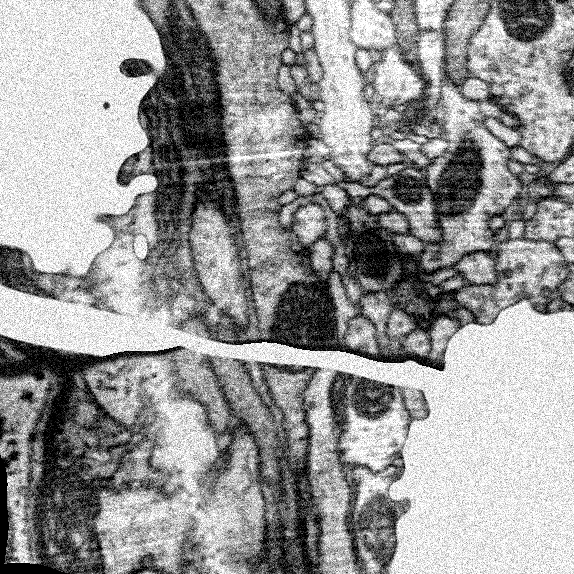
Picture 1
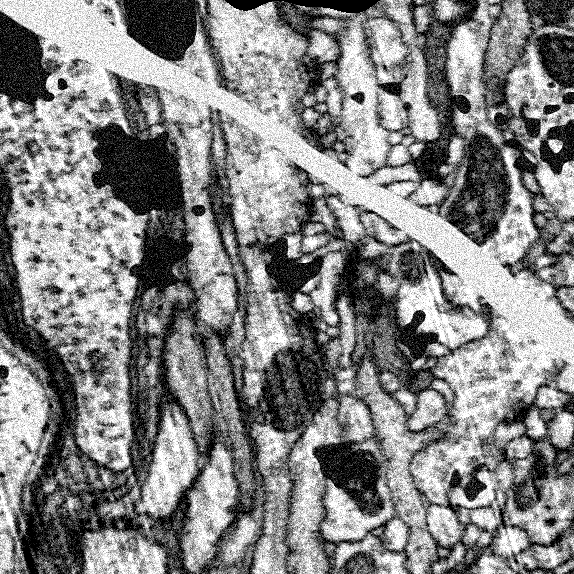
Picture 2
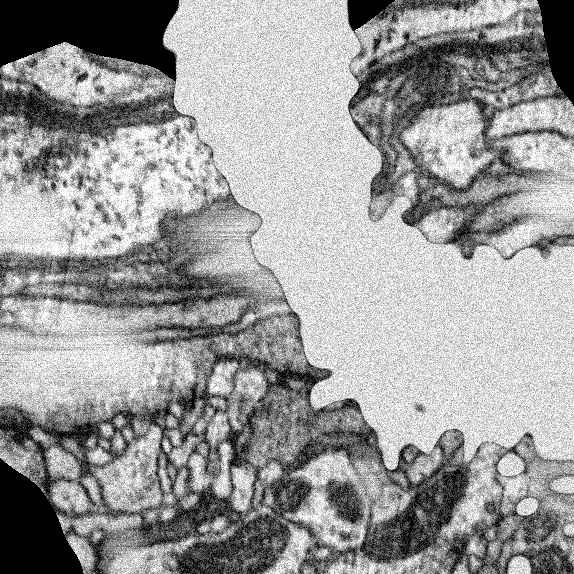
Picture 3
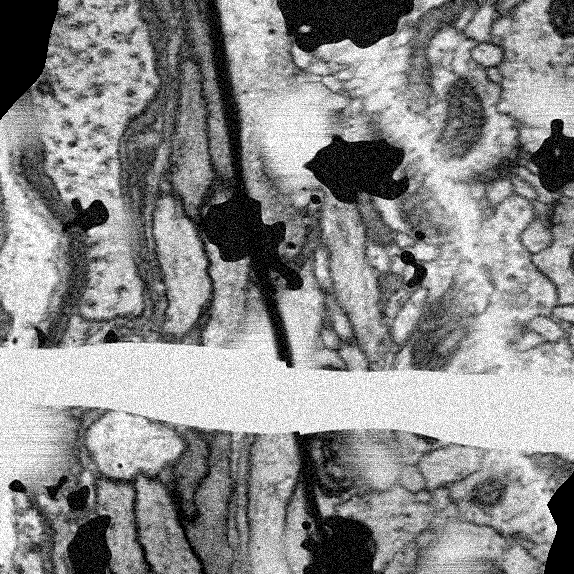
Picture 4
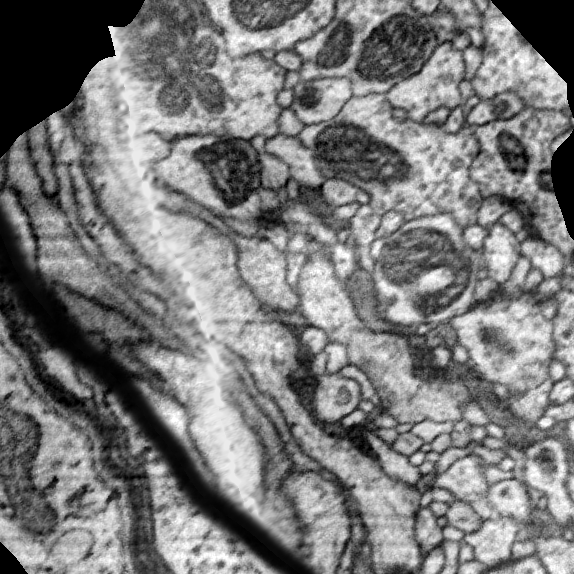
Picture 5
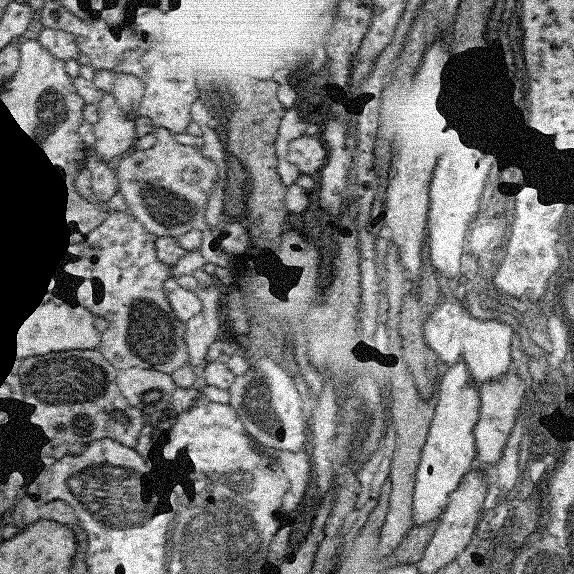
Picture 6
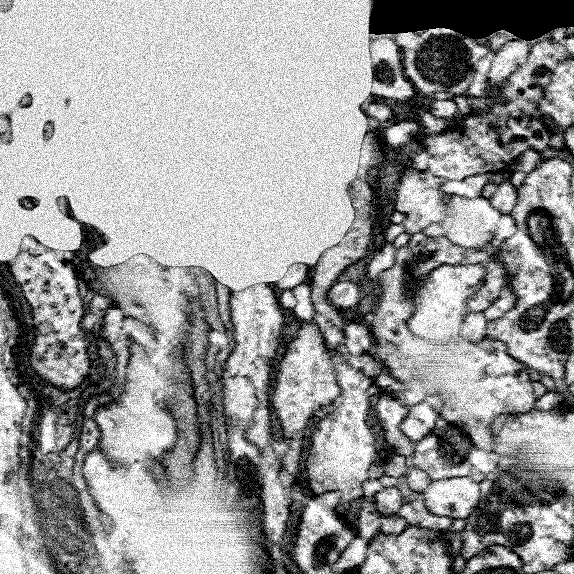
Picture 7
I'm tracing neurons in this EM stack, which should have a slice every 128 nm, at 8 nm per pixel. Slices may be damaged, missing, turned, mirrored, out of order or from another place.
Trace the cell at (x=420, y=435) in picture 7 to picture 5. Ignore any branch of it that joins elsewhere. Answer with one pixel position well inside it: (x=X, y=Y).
(x=334, y=191)

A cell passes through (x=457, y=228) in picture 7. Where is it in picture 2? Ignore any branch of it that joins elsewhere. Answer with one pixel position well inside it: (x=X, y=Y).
(x=495, y=380)

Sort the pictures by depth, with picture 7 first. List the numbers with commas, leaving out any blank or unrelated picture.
7, 6, 5, 4, 3, 2, 1

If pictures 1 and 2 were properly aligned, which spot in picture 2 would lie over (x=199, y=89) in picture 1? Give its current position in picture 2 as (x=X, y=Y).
(x=207, y=140)

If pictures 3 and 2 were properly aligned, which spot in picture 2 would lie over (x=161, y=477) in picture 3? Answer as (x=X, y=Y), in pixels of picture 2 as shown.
(x=380, y=132)

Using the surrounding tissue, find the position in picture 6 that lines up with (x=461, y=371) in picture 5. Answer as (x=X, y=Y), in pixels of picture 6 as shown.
(x=205, y=86)

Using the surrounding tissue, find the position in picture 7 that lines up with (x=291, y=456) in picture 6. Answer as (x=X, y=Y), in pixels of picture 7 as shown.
(x=314, y=570)

